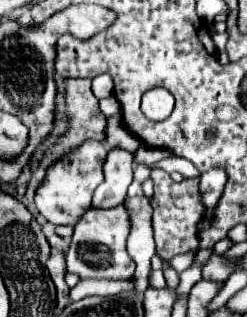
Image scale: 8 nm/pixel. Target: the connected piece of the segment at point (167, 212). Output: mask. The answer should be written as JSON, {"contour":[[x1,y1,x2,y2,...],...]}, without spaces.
{"contour":[[152,169,154,173,154,197,152,197,152,223,154,223,154,239,156,239,156,255,162,261,170,261,176,255,198,251,198,223,204,215,202,193,198,189,198,179,186,179,182,183,172,181,172,177,164,169]]}

